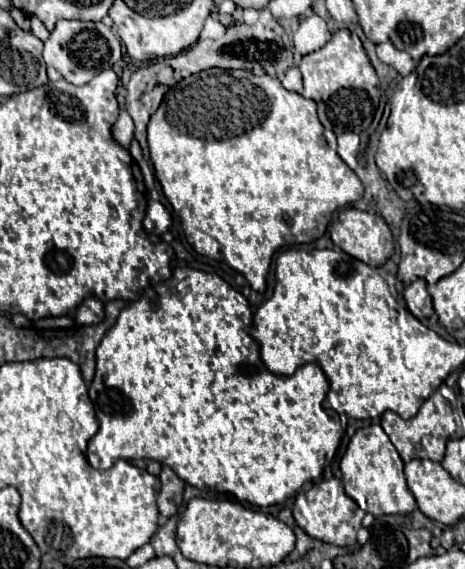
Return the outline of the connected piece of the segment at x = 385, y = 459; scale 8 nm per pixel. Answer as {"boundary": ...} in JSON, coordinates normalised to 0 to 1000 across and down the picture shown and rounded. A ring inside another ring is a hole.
{"boundary":[[[789,749],[763,759],[746,794],[733,805],[733,830],[746,870],[772,893],[802,907],[875,903],[897,893],[897,882],[880,865],[867,837],[867,808],[858,805],[849,784],[819,749]]]}

